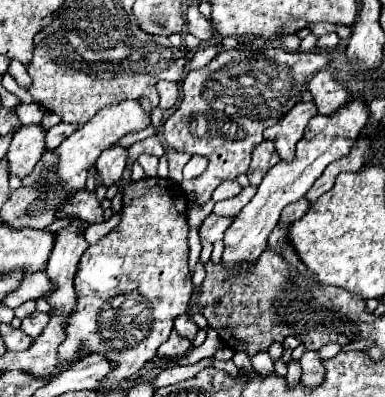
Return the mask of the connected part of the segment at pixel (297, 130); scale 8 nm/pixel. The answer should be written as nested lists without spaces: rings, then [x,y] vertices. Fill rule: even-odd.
[[[299,102],[291,108],[291,112],[279,120],[275,126],[265,130],[265,140],[273,140],[277,154],[281,156],[281,160],[285,162],[293,162],[295,160],[295,144],[299,142],[299,138],[303,138],[305,128],[309,124],[309,120],[317,114],[317,106],[313,102]]]

